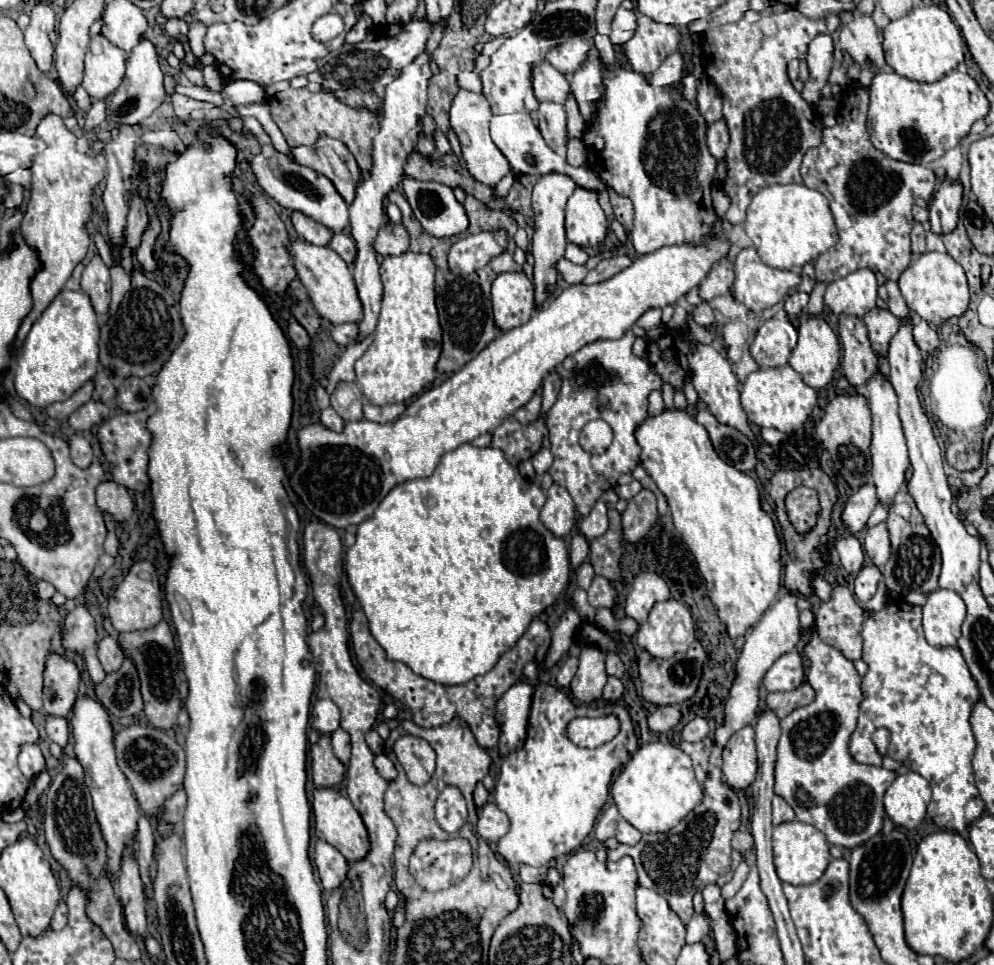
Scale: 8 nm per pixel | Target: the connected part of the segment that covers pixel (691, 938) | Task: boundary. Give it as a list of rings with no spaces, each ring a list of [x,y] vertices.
[[[694,913],[692,921],[688,923],[686,943],[700,943],[702,939],[706,939],[706,935],[710,935],[710,919],[700,913]]]

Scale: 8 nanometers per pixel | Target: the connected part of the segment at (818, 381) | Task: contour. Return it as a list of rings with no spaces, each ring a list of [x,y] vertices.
[[[810,317],[798,327],[798,345],[792,349],[790,367],[800,373],[802,381],[812,389],[826,387],[840,365],[840,341],[838,335],[830,329],[830,325],[822,317]]]

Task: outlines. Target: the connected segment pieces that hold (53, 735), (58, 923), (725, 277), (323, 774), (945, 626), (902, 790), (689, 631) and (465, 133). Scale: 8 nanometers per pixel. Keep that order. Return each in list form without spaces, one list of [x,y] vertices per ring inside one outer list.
[[[46,715],[44,717],[44,727],[46,727],[46,733],[52,741],[56,741],[60,747],[66,747],[68,745],[68,739],[70,739],[70,725],[68,725],[68,719],[64,717],[54,717],[54,715]]]
[[[60,901],[58,907],[56,907],[56,913],[54,913],[54,917],[52,917],[50,927],[52,927],[54,931],[60,931],[60,929],[66,927],[66,923],[68,923],[68,907],[66,907],[64,901]]]
[[[722,261],[718,263],[708,277],[700,283],[698,293],[704,301],[712,301],[718,295],[728,295],[734,283],[734,271],[732,271],[732,263],[730,261]]]
[[[320,735],[320,741],[310,747],[312,779],[316,787],[332,787],[344,779],[346,767],[332,753],[330,735]]]
[[[932,591],[922,611],[922,625],[928,643],[934,647],[956,647],[964,617],[964,601],[954,591]]]
[[[908,771],[904,775],[898,775],[888,787],[884,795],[886,815],[898,827],[916,829],[926,817],[926,805],[930,799],[930,783],[922,775]]]
[[[668,599],[652,607],[648,621],[640,625],[636,637],[638,645],[652,657],[670,659],[678,651],[686,651],[696,639],[694,619],[688,607]]]
[[[460,89],[456,93],[456,97],[452,101],[452,109],[450,109],[450,125],[460,141],[462,155],[468,163],[468,171],[476,181],[486,183],[486,185],[496,185],[510,171],[510,163],[490,139],[490,131],[488,131],[490,119],[492,119],[490,103],[482,93],[472,93],[466,89]]]

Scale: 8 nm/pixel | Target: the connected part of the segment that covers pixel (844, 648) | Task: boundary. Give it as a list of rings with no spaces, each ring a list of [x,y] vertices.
[[[836,583],[832,587],[832,595],[828,601],[824,601],[818,611],[816,611],[816,627],[818,633],[822,637],[824,643],[840,649],[848,659],[856,661],[862,657],[862,635],[860,635],[860,627],[864,623],[864,609],[858,605],[856,597],[852,595],[852,591],[840,583]]]

